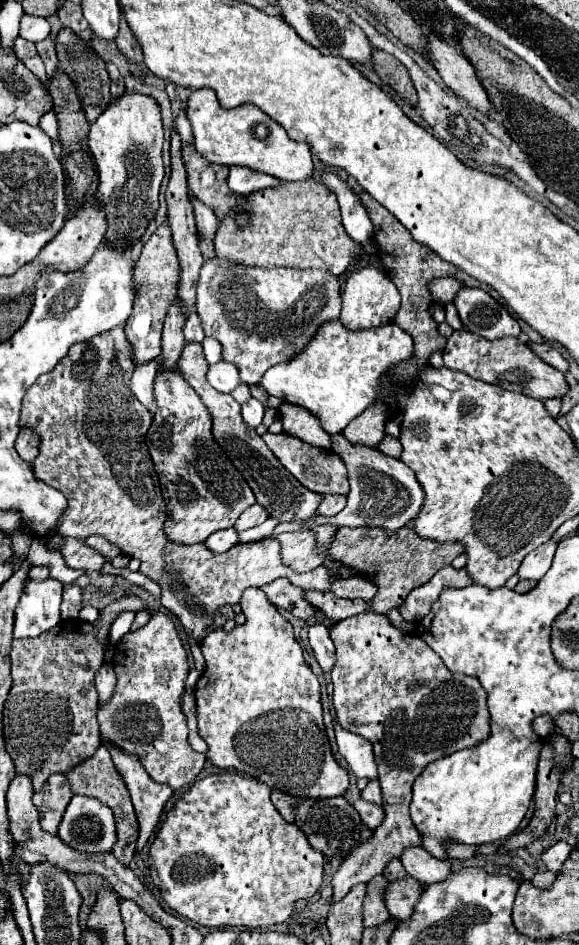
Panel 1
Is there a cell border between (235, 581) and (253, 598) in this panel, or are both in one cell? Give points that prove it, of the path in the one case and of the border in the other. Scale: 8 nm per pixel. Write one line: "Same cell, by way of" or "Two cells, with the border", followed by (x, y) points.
Two cells, with the border (237, 607), (246, 589), (262, 588)

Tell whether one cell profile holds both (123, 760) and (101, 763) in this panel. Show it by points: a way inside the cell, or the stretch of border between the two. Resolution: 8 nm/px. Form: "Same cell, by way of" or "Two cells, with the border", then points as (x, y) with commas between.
Two cells, with the border (105, 743), (105, 748), (108, 748), (112, 761), (128, 788), (140, 828), (138, 839)

